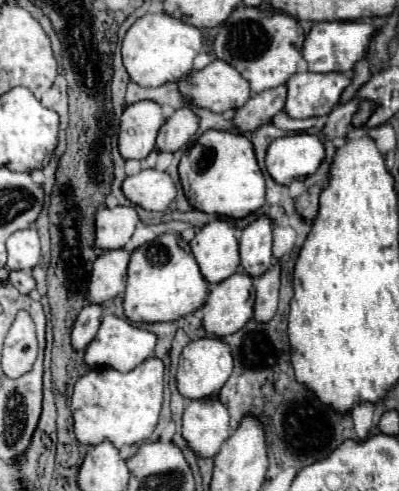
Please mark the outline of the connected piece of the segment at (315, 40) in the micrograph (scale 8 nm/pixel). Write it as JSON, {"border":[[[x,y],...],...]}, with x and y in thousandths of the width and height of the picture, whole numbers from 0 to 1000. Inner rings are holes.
{"border":[[[840,41],[840,45],[794,45],[784,49],[774,73],[759,90],[759,118],[774,130],[779,147],[865,147],[875,151],[885,134],[920,114],[920,98],[940,77],[940,53],[930,45],[900,41]]]}

